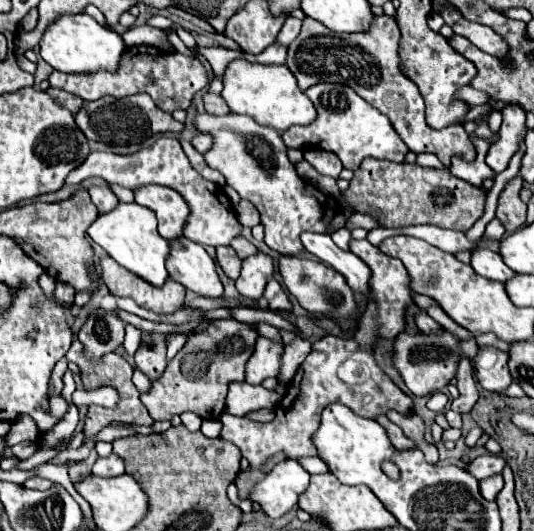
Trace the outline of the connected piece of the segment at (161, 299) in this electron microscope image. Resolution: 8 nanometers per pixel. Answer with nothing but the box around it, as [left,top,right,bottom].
[110,273,186,313]

